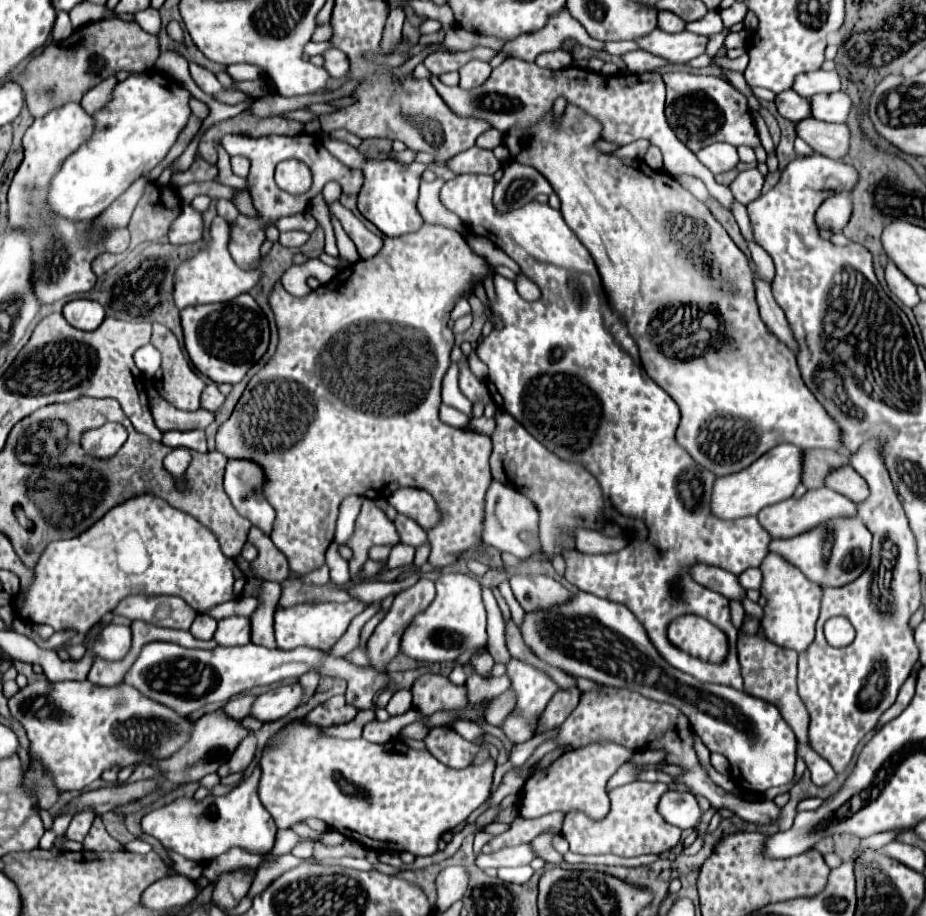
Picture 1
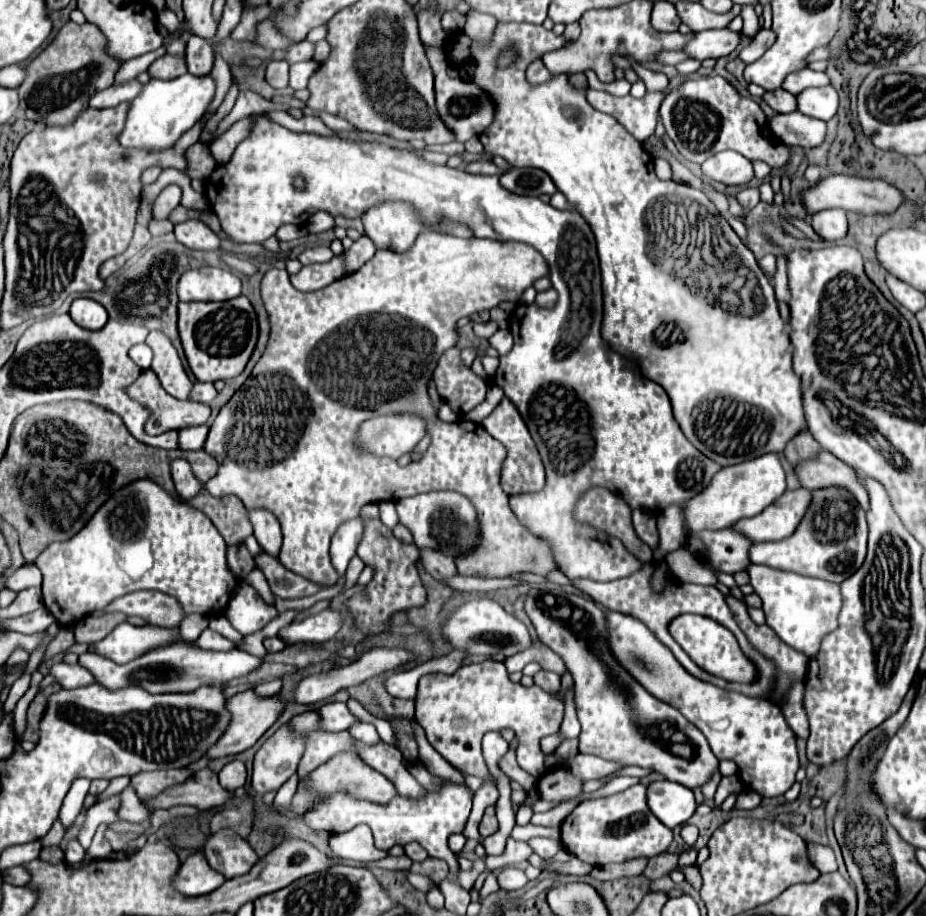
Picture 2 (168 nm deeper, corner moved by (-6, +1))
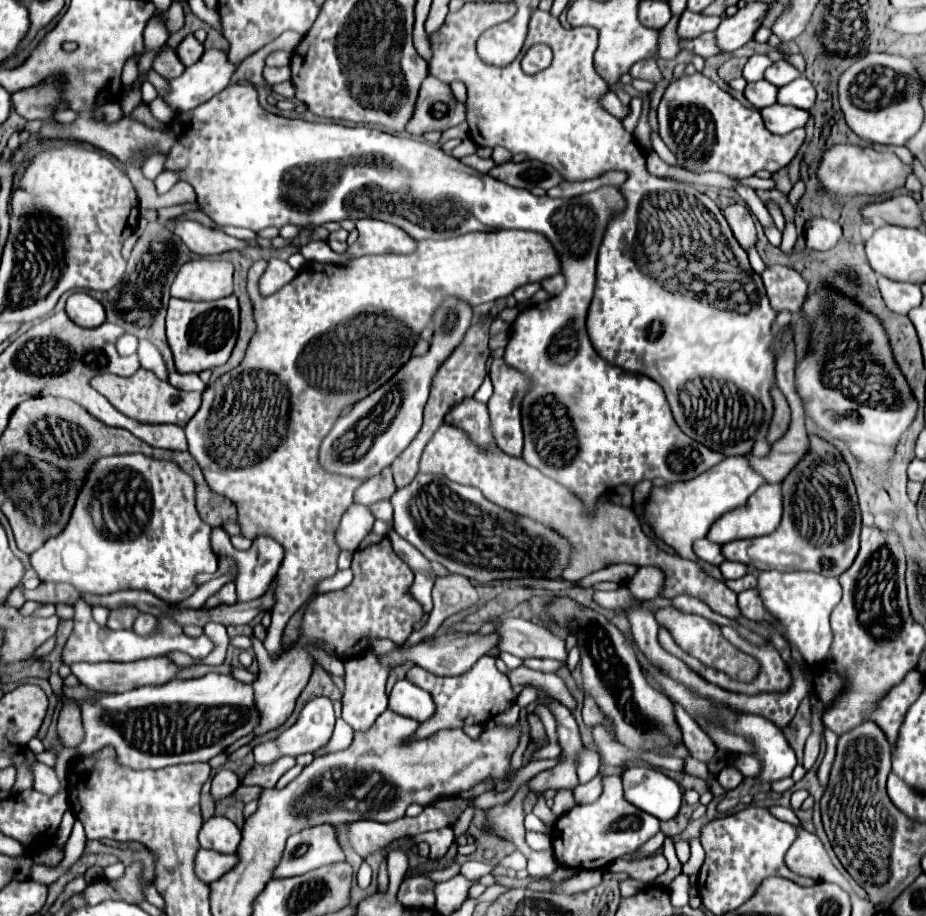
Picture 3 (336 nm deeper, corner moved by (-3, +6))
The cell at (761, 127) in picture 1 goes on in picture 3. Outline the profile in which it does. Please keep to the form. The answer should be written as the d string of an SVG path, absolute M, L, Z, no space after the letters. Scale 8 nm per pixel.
M787 222L783 231L782 242L780 249L785 253L789 254L792 252L793 247L797 240L797 231L793 222Z

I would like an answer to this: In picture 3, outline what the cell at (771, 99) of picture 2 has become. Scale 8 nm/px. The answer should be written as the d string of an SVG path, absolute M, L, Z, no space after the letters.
M758 80L756 84L748 84L746 90L744 90L744 96L748 98L748 102L754 106L754 108L766 108L766 106L772 106L776 104L776 96L778 96L778 88L766 80Z

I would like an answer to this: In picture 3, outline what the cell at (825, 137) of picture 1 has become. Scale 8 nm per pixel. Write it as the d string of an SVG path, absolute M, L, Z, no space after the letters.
M774 104L774 106L768 106L762 110L762 118L764 118L766 128L772 134L784 136L796 128L804 128L806 122L810 120L810 114L806 110L800 110L794 106Z

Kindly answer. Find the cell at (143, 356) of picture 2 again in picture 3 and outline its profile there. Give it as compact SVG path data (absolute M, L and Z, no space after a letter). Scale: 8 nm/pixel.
M124 334L124 336L118 340L116 348L118 348L118 354L120 354L120 356L136 354L136 350L138 350L138 338L136 338L134 334Z

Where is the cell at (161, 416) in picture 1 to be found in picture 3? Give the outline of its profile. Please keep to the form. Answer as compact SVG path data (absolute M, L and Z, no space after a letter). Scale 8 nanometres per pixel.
M140 368L134 376L122 378L116 374L100 374L92 378L90 382L100 394L104 394L122 414L126 414L132 420L138 420L142 424L178 424L186 426L188 420L196 414L196 410L202 404L200 392L184 392L176 390L172 384L160 384L152 372Z

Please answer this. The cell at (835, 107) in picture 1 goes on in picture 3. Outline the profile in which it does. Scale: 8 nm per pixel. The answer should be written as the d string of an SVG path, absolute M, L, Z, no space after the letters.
M800 76L792 84L786 84L784 88L780 88L778 104L810 110L814 102L816 102L816 88L806 76Z

